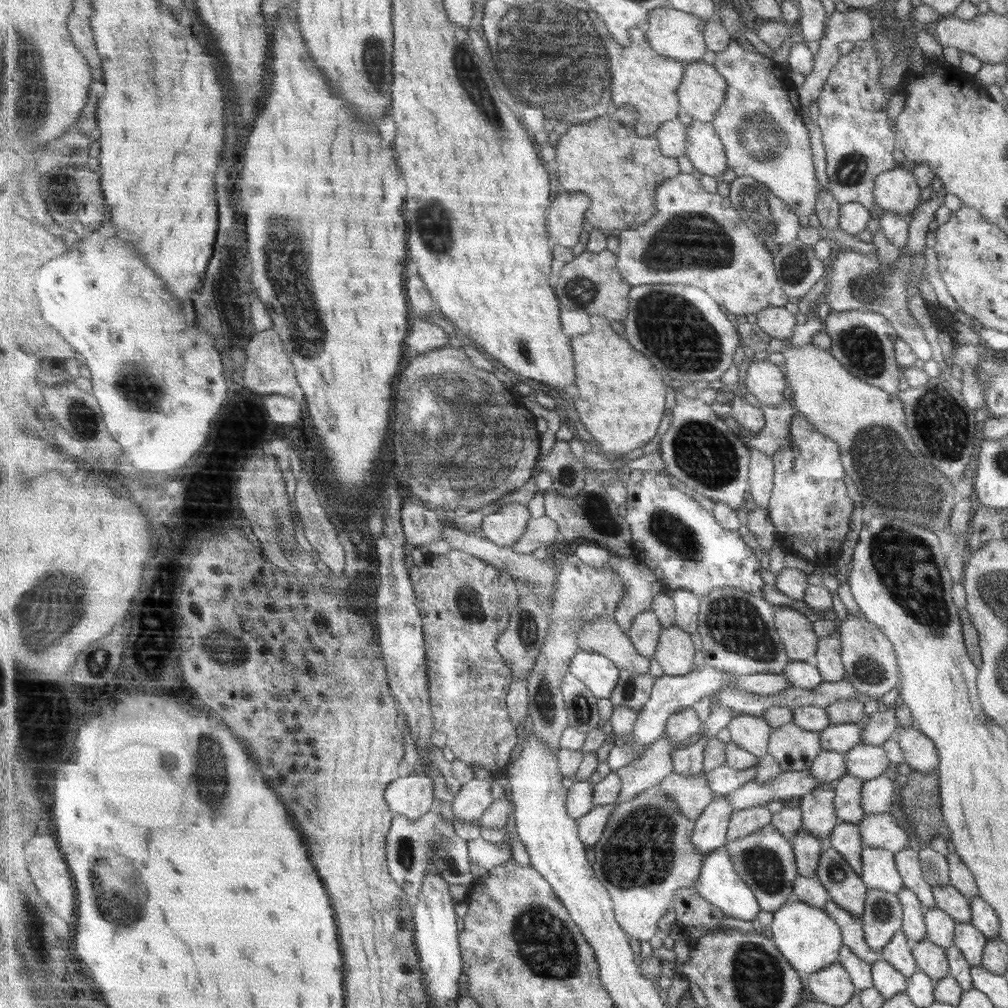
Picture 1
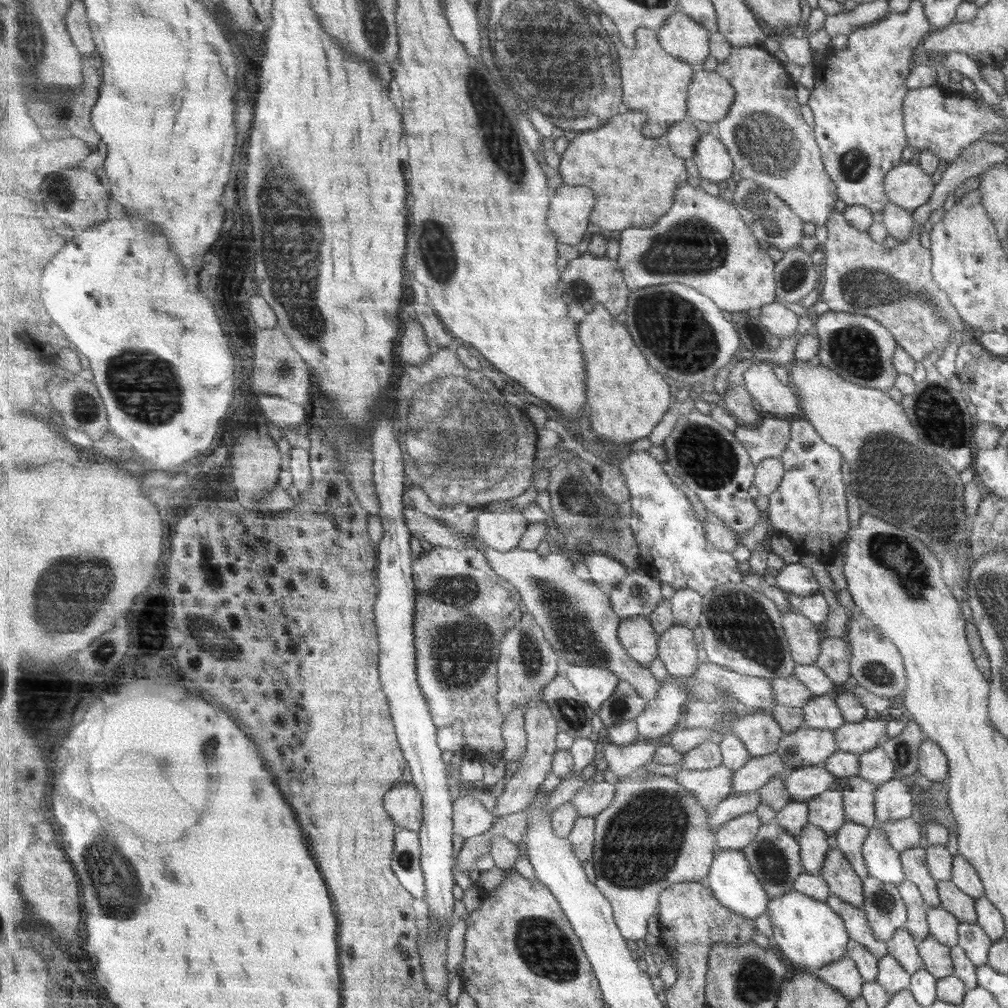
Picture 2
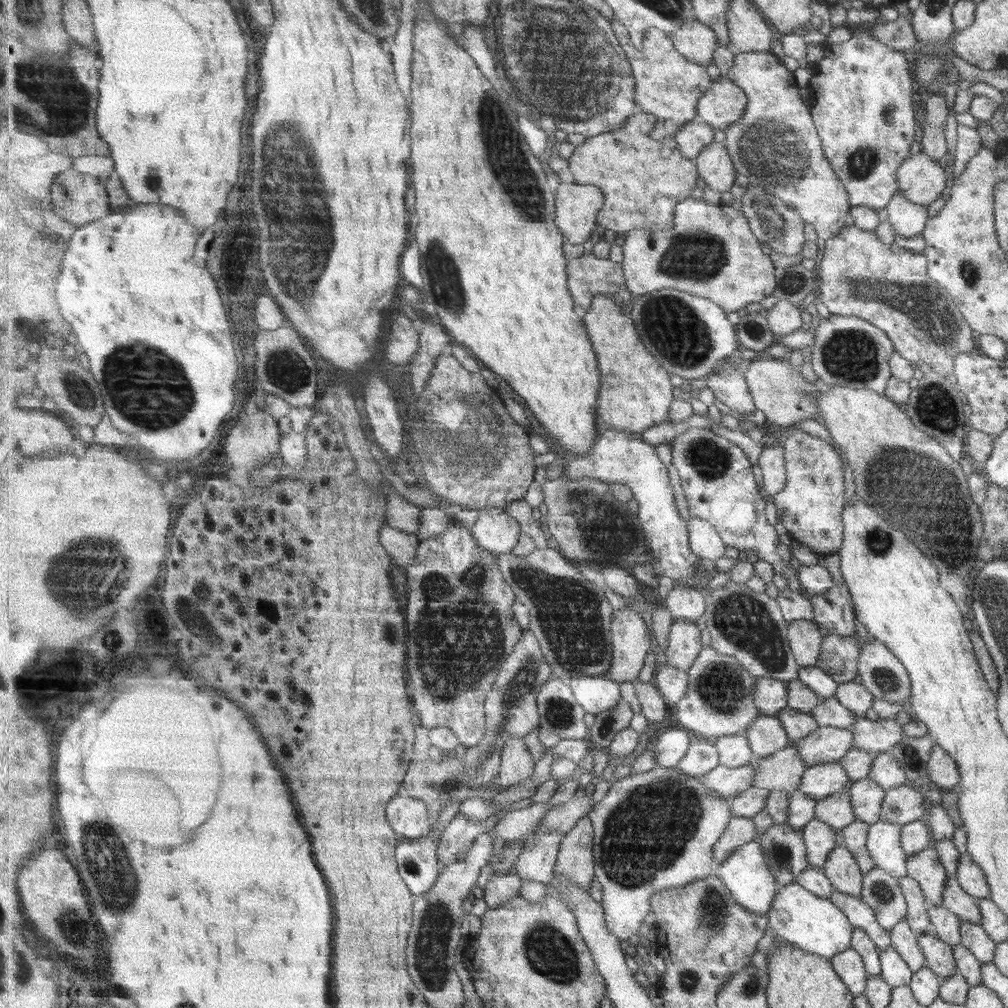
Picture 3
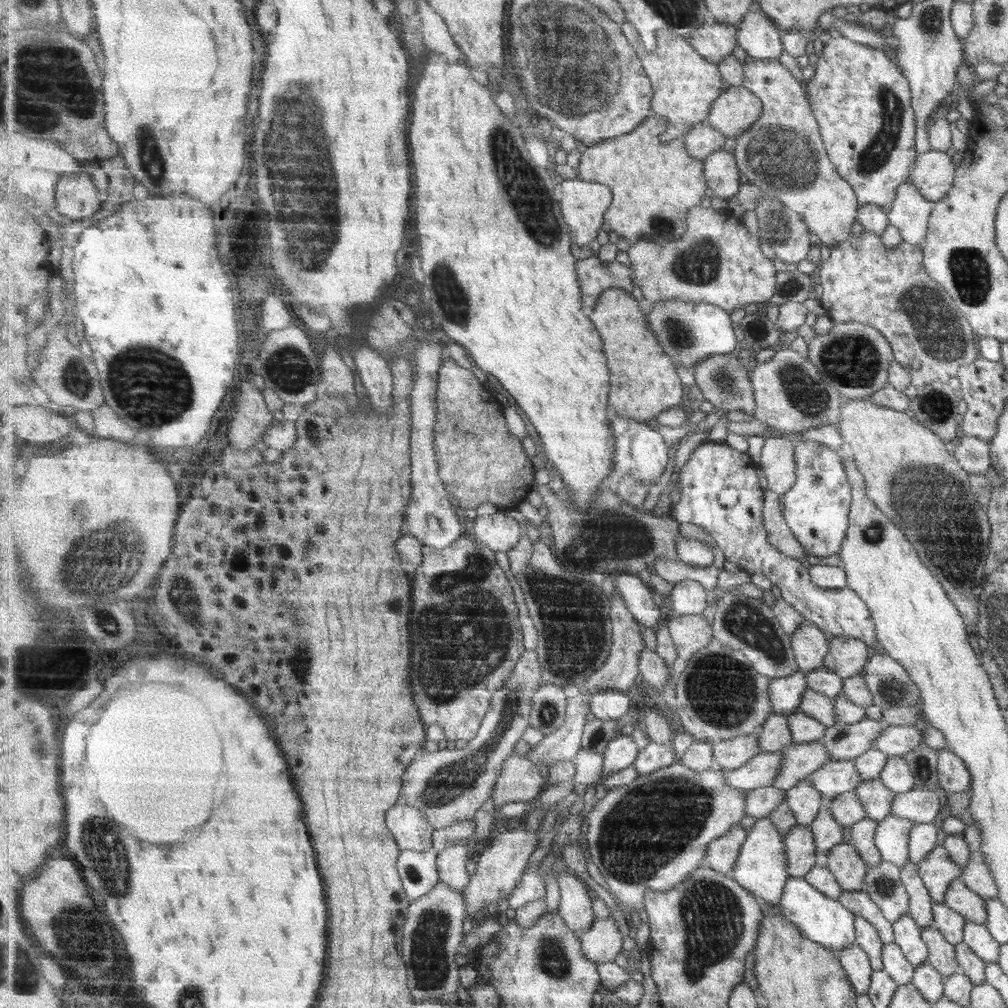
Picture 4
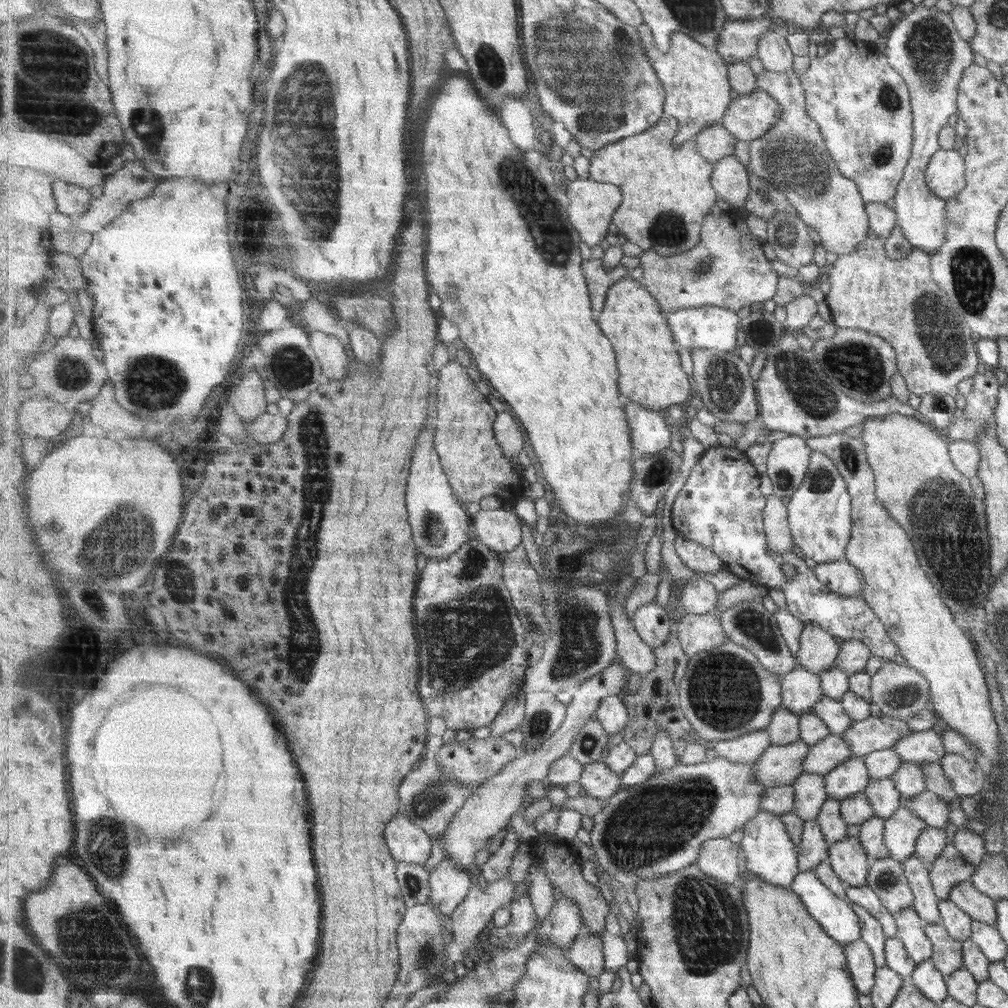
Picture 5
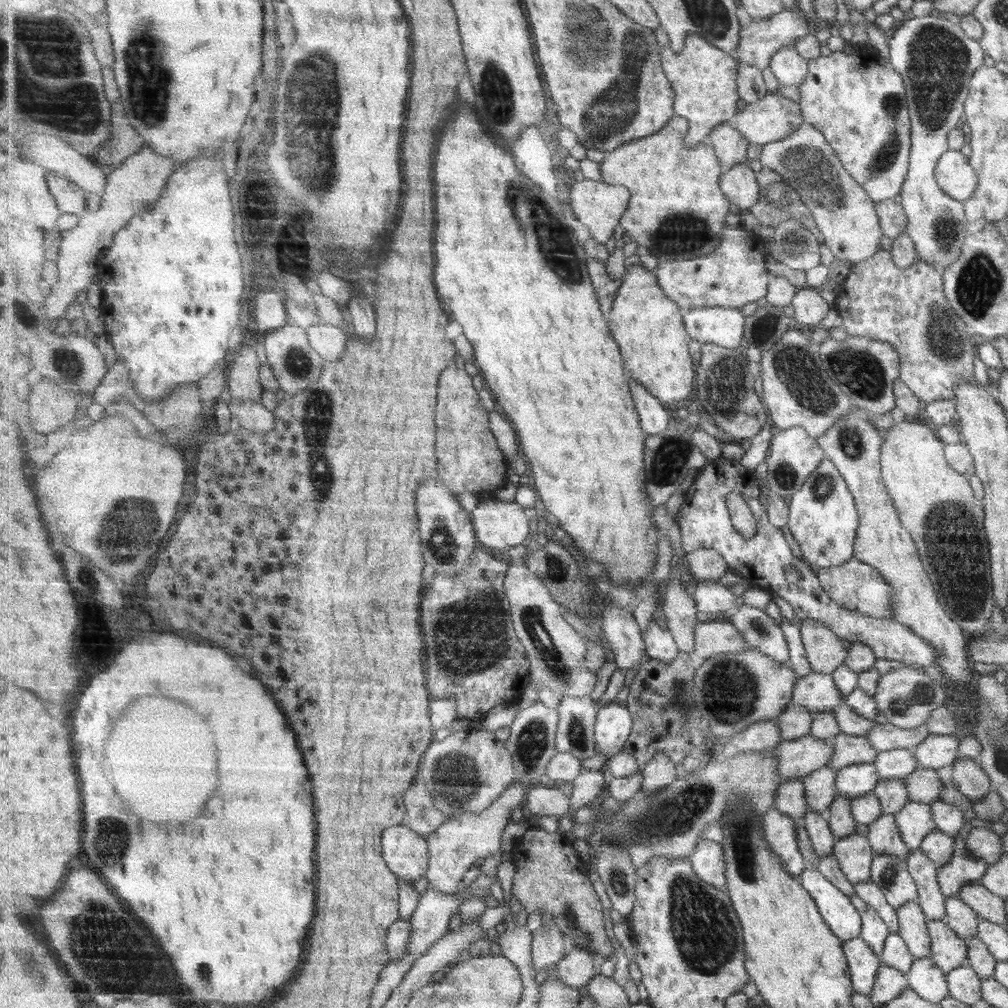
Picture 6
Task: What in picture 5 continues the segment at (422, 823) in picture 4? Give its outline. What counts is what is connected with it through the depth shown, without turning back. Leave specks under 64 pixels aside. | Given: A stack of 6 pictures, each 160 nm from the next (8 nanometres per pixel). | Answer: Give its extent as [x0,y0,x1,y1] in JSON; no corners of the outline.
[387,810,434,865]

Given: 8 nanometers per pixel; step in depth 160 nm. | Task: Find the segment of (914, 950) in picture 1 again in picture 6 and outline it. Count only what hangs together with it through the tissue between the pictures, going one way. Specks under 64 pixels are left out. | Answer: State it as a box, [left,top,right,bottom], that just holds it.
[926,919,966,975]

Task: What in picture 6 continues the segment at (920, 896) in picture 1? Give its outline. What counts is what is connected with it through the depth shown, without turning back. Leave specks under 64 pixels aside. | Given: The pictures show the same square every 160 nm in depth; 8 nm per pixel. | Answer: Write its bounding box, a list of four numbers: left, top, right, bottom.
[936,836,986,897]

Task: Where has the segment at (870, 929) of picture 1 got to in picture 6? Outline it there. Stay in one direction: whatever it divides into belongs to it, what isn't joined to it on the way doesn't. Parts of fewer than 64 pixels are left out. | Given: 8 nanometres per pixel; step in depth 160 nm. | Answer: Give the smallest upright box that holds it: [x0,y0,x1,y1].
[869,853,916,909]

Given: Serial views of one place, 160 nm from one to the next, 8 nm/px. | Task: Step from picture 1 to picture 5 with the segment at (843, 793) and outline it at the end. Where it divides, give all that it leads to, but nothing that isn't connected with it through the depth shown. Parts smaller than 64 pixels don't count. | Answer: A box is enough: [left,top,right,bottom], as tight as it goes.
[863,778,901,819]

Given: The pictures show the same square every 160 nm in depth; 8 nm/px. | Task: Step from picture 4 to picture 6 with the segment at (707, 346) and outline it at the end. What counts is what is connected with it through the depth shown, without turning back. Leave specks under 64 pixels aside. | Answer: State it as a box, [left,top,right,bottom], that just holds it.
[684,307,746,349]

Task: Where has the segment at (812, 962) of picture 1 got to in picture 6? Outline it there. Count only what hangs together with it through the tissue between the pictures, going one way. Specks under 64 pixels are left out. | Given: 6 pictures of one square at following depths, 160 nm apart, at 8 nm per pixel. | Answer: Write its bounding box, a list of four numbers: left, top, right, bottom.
[797,869,860,941]

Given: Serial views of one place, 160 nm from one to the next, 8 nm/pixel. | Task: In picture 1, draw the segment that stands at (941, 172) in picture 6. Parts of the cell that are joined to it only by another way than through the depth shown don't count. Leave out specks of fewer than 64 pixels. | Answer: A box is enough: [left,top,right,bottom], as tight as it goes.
[872,165,920,219]

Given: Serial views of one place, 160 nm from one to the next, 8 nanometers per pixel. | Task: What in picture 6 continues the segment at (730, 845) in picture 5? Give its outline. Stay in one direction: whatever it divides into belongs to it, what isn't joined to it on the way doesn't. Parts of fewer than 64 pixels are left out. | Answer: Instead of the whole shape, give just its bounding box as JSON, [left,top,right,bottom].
[689,839,727,891]

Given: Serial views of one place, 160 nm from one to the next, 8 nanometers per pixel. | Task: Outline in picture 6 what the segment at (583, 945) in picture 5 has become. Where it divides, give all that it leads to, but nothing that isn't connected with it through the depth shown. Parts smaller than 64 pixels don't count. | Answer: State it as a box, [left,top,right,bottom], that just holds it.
[556,948,600,988]

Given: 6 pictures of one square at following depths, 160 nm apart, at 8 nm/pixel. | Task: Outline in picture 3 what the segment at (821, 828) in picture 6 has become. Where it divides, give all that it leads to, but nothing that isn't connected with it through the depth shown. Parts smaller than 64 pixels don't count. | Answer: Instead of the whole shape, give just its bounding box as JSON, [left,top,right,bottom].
[758,823,809,886]

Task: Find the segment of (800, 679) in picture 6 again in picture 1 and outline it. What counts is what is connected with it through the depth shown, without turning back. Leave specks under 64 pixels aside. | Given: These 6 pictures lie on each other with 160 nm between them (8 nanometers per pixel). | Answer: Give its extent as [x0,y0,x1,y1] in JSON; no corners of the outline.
[606,664,734,772]

